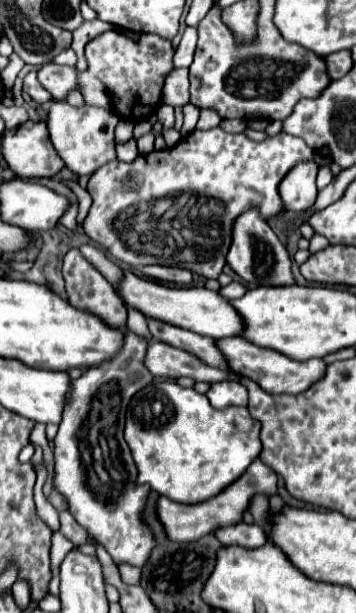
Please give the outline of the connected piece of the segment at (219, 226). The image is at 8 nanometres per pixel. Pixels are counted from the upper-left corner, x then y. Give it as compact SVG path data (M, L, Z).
M213 127L209 131L195 129L181 137L173 149L139 155L133 163L115 159L97 169L87 185L93 205L83 221L83 229L95 243L129 267L183 267L203 275L205 279L217 279L231 245L233 219L251 207L251 203L259 207L263 219L277 215L283 209L277 187L285 173L293 167L293 161L299 159L313 159L313 151L303 143L303 139L289 133L279 133L277 137L257 143L245 133L225 133L221 127Z

